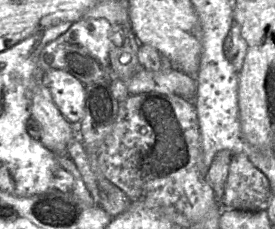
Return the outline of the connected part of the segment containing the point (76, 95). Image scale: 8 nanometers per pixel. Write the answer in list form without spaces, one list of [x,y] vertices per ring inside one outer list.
[[[49,69],[41,73],[43,84],[49,89],[53,102],[62,115],[74,126],[84,117],[85,85],[71,73]]]

